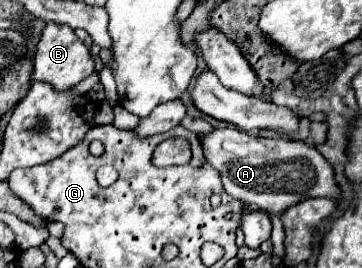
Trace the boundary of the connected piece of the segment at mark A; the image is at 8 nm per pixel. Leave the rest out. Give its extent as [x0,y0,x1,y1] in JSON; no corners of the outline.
[201,128,339,216]

